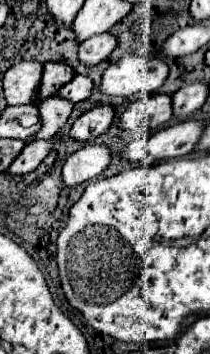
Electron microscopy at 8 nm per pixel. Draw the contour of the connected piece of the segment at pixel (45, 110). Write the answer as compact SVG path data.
M52 96L50 100L44 100L38 106L38 110L40 110L42 128L30 140L52 140L62 130L66 120L70 118L72 104L68 100L64 100L64 98Z

